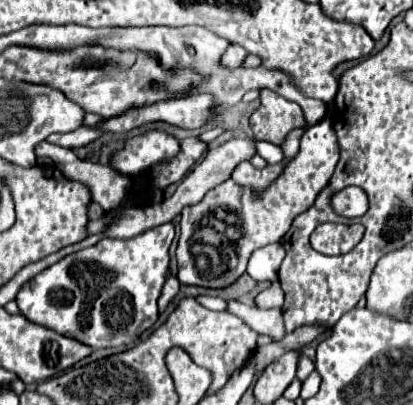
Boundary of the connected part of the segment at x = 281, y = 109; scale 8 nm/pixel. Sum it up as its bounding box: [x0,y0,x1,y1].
[249,89,307,145]

